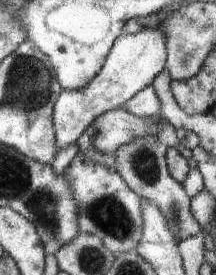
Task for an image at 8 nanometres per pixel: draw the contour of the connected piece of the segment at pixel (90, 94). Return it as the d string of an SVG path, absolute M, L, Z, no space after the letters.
M147 28L136 34L124 33L116 39L104 66L85 87L78 90L62 89L53 108L55 147L58 152L76 144L80 136L101 115L120 108L142 92L165 69L167 48L163 30Z

